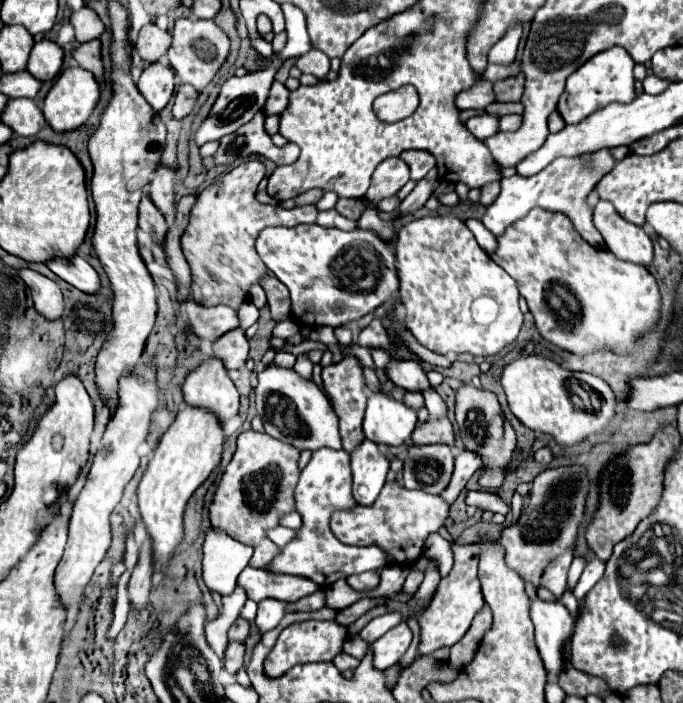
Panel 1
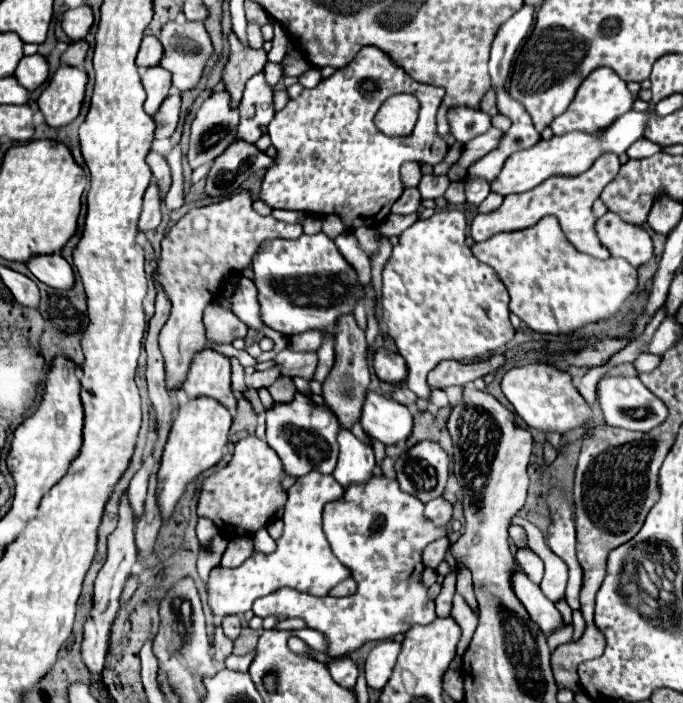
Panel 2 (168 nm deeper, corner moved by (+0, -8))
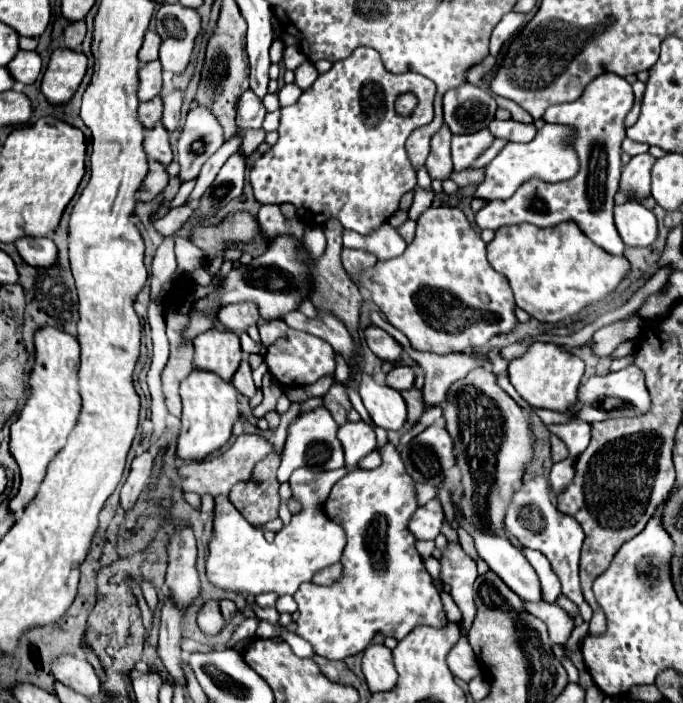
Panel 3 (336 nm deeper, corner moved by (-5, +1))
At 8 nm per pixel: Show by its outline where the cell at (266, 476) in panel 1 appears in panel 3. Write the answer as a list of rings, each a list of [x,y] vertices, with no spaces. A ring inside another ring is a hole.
[[[240,435],[236,437],[234,445],[220,457],[214,459],[204,459],[204,461],[190,461],[182,467],[178,467],[178,475],[180,475],[180,483],[184,491],[194,491],[198,495],[210,493],[212,497],[216,495],[228,495],[230,489],[234,487],[234,483],[238,481],[248,481],[252,467],[264,459],[268,453],[272,451],[272,445],[260,437],[260,435]]]

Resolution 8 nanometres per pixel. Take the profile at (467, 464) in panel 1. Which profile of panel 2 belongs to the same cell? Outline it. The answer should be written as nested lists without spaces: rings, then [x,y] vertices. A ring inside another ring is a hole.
[[[443,496],[425,504],[425,516],[431,518],[437,526],[447,524],[451,520],[451,512],[453,512],[453,506]]]

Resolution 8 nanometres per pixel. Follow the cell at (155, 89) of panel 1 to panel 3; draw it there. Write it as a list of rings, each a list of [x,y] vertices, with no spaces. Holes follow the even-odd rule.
[[[150,61],[146,65],[142,65],[142,69],[138,71],[138,99],[140,101],[148,101],[152,97],[156,97],[162,89],[162,65],[158,61]]]

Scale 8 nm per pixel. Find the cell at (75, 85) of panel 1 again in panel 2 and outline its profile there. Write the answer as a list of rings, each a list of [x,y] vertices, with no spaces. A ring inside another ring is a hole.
[[[61,66],[39,96],[39,108],[51,128],[71,124],[83,106],[87,90],[85,70]]]

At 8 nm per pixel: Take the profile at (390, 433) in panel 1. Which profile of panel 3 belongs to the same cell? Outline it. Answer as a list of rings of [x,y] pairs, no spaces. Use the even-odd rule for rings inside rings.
[[[362,373],[358,393],[364,401],[366,411],[378,427],[392,431],[402,429],[406,423],[406,403],[400,391],[388,385],[378,385],[368,373]]]

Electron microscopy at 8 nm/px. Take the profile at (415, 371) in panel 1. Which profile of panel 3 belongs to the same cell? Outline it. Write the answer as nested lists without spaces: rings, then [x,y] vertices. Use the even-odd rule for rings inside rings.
[[[370,325],[366,331],[364,331],[364,337],[366,337],[366,343],[368,347],[382,359],[382,361],[400,361],[400,355],[402,355],[402,347],[400,343],[388,335],[384,329],[376,327],[376,325]]]

